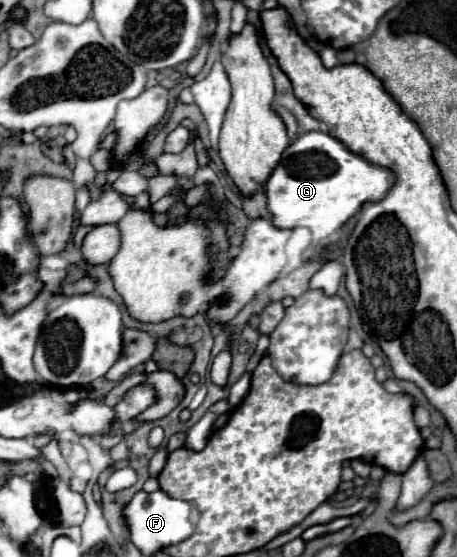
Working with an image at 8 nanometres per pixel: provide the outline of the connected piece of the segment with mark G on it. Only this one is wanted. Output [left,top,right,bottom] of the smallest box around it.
[265,132,393,244]

